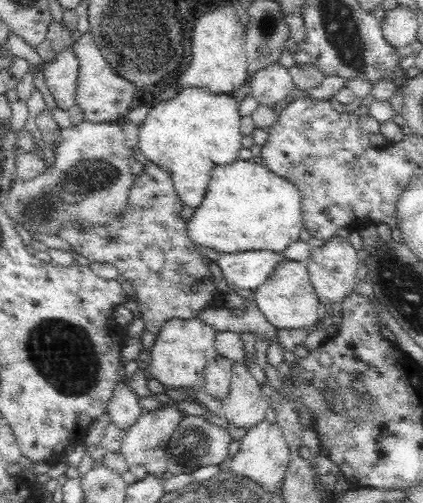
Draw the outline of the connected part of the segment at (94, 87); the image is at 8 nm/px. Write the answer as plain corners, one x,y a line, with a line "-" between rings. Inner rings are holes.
86,33
80,35
72,50
78,59
77,95
75,104
82,109
84,121
92,123
118,123
138,101
138,92
124,80
112,72
112,65
104,60
96,46
94,37

